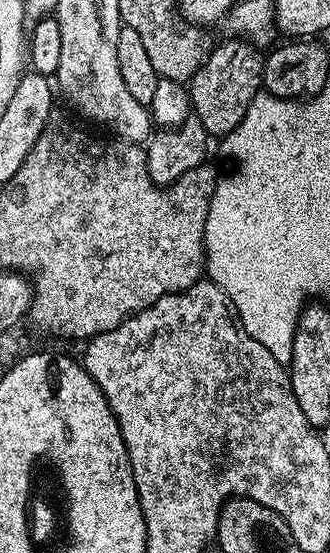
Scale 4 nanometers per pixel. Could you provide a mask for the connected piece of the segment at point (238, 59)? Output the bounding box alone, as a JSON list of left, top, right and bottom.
[190,39,264,139]

